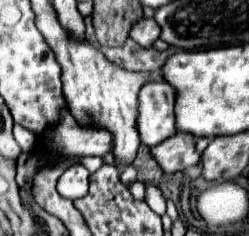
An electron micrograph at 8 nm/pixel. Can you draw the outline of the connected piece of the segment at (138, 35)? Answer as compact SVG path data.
M142 19L134 29L132 29L132 39L142 45L142 47L152 47L156 39L160 39L160 25L154 19Z

